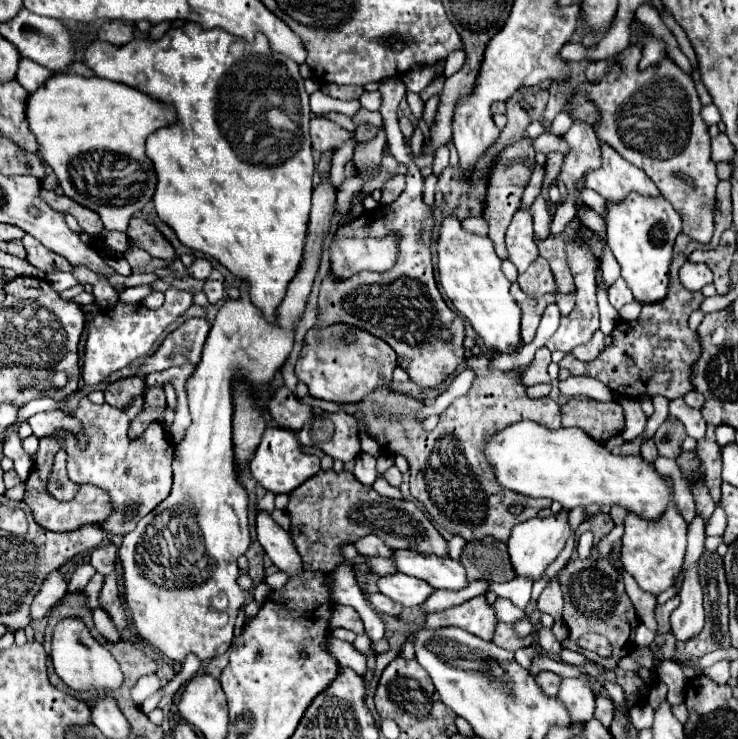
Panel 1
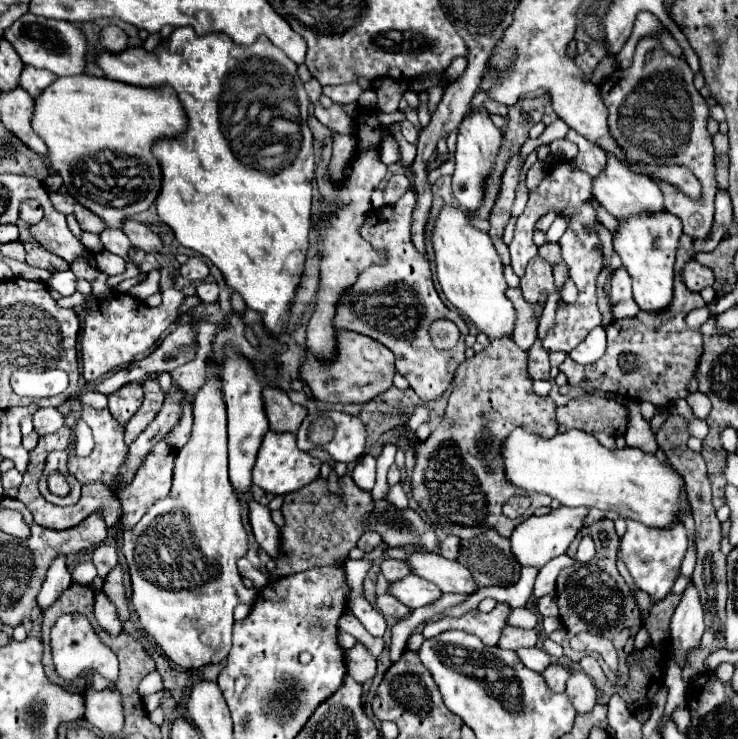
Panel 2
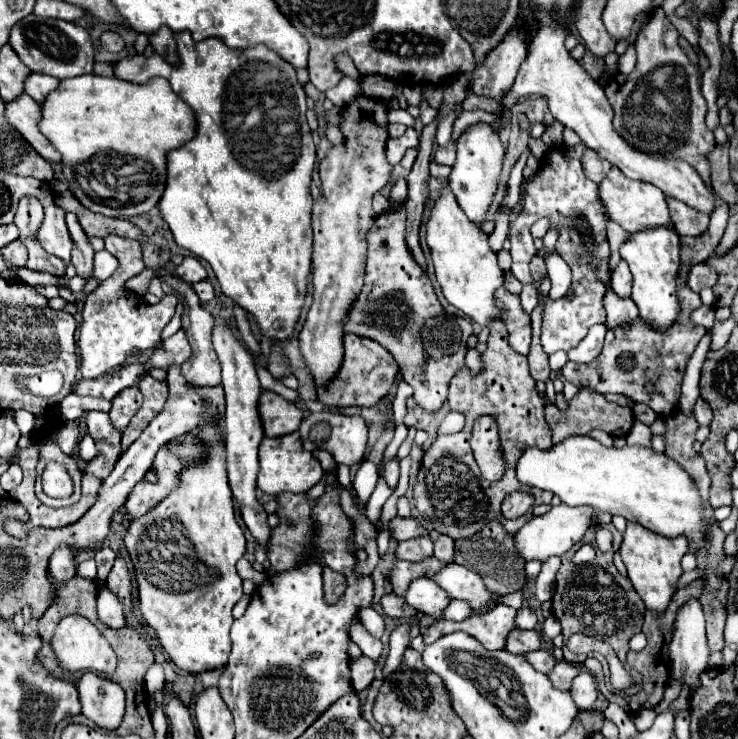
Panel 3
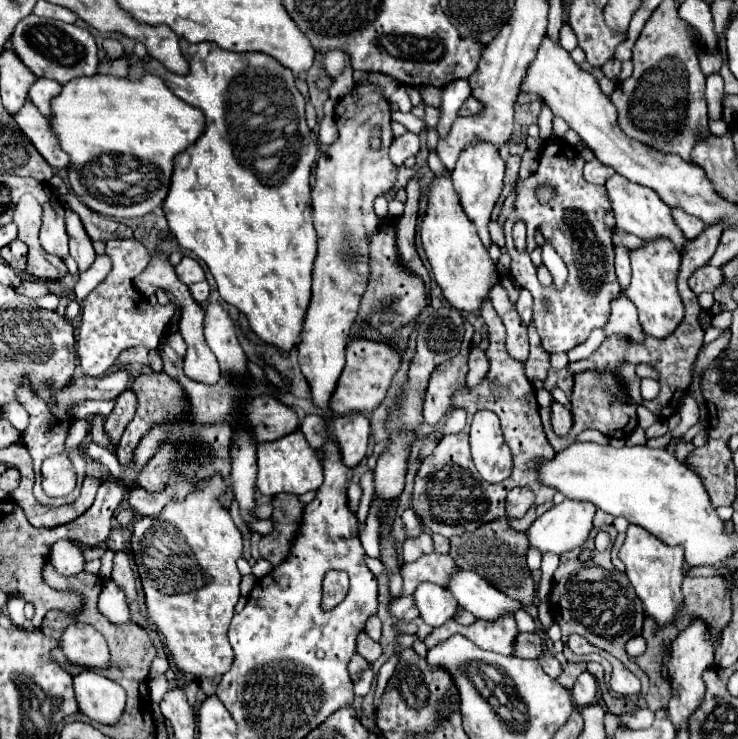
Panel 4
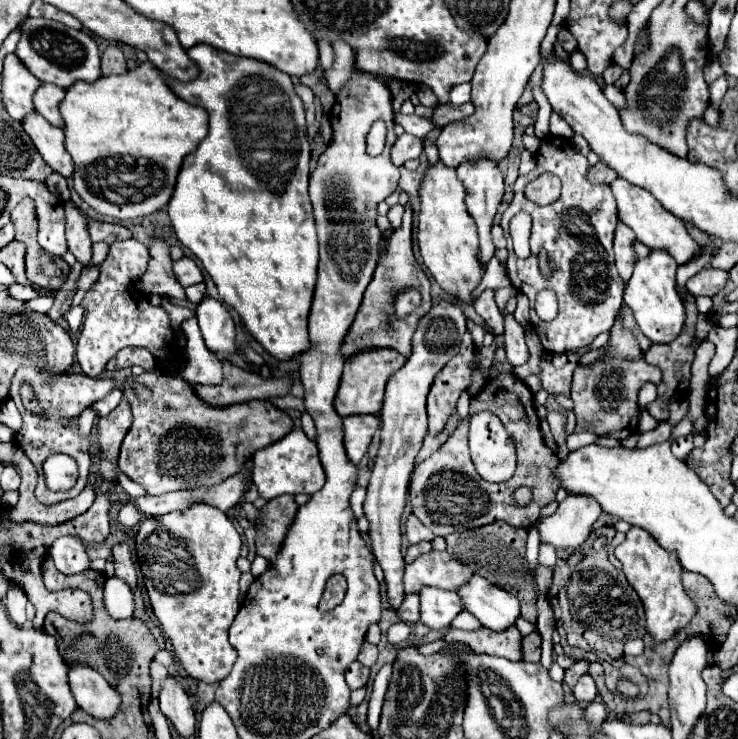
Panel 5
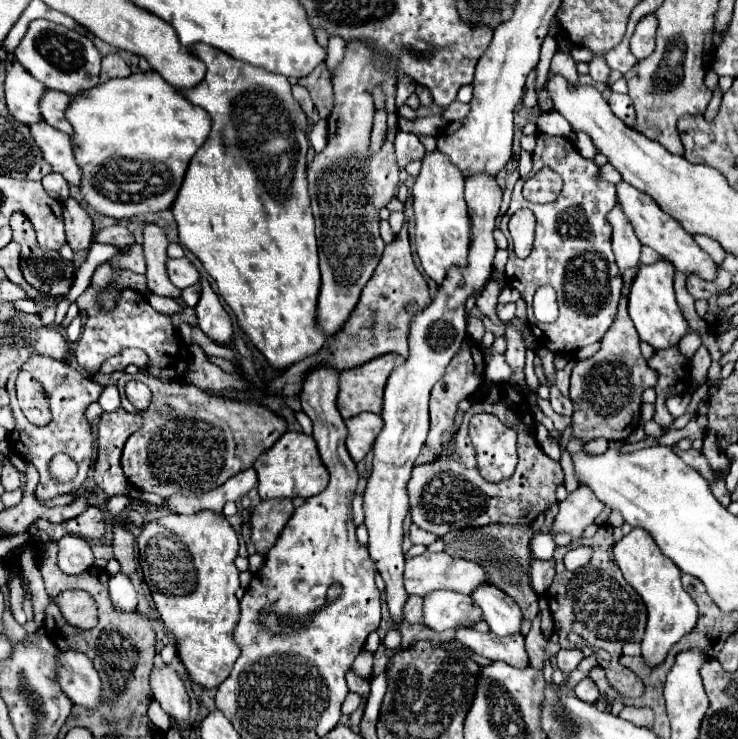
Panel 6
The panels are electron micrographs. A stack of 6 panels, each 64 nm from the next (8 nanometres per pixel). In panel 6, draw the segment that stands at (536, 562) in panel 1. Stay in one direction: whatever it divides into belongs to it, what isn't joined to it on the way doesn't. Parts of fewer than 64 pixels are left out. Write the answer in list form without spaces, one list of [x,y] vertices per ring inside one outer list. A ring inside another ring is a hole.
[[[578,486],[564,502],[560,502],[560,512],[552,524],[550,536],[558,532],[570,534],[574,540],[582,538],[582,530],[594,522],[594,518],[604,510],[604,504],[594,496],[588,486]]]

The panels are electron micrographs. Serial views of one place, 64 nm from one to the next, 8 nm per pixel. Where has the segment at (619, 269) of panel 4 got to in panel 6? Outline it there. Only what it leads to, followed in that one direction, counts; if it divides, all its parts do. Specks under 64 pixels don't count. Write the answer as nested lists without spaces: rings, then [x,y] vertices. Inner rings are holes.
[[[620,204],[614,206],[614,210],[608,214],[608,222],[612,226],[612,248],[614,248],[614,256],[616,256],[616,264],[620,268],[620,272],[624,272],[626,268],[632,268],[640,262],[640,240],[636,240],[634,228],[630,224],[630,220],[624,216]]]

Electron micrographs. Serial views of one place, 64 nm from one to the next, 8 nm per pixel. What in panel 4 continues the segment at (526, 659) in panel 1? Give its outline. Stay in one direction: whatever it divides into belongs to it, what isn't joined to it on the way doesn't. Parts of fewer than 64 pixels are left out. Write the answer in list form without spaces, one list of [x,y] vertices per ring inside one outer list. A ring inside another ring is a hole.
[[[542,654],[540,658],[538,658],[538,662],[540,662],[540,666],[544,668],[544,672],[550,676],[550,678],[558,678],[560,676],[560,662],[554,658],[554,656],[550,656],[550,654]]]

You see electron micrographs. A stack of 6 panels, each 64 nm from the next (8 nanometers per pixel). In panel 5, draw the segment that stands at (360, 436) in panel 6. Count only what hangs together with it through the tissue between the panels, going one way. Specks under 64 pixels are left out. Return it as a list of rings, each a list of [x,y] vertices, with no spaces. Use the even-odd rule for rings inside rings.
[[[356,414],[344,418],[344,448],[352,464],[358,464],[364,458],[378,426],[380,420],[372,414]]]

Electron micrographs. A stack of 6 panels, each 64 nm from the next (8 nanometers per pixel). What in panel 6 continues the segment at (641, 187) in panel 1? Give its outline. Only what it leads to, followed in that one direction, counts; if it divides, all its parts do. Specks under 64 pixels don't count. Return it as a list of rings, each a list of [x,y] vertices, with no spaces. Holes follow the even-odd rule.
[[[620,182],[616,188],[618,188],[618,200],[620,200],[622,208],[624,208],[624,214],[632,222],[632,226],[636,230],[636,236],[638,236],[638,240],[644,246],[650,246],[652,250],[656,250],[662,258],[672,262],[676,270],[680,270],[684,274],[696,274],[698,278],[702,278],[706,282],[714,282],[716,280],[718,266],[714,264],[714,260],[694,242],[692,236],[688,236],[680,228],[680,224],[676,224],[676,220],[672,220],[672,216],[662,212],[662,208],[648,194],[632,188],[630,184]]]

